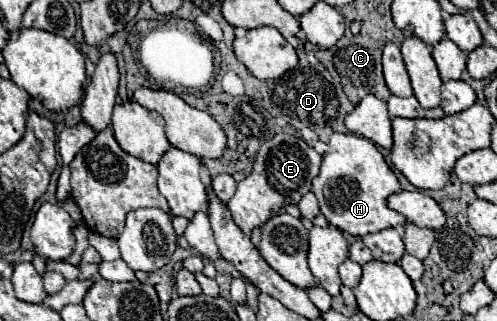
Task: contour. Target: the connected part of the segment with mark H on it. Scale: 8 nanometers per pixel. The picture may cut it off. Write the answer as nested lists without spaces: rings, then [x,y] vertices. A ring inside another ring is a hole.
[[[333,134],[329,146],[331,152],[323,156],[321,170],[313,178],[313,194],[317,196],[321,214],[329,220],[329,224],[353,236],[405,226],[405,218],[385,204],[389,194],[401,192],[401,186],[377,146],[355,134]]]

